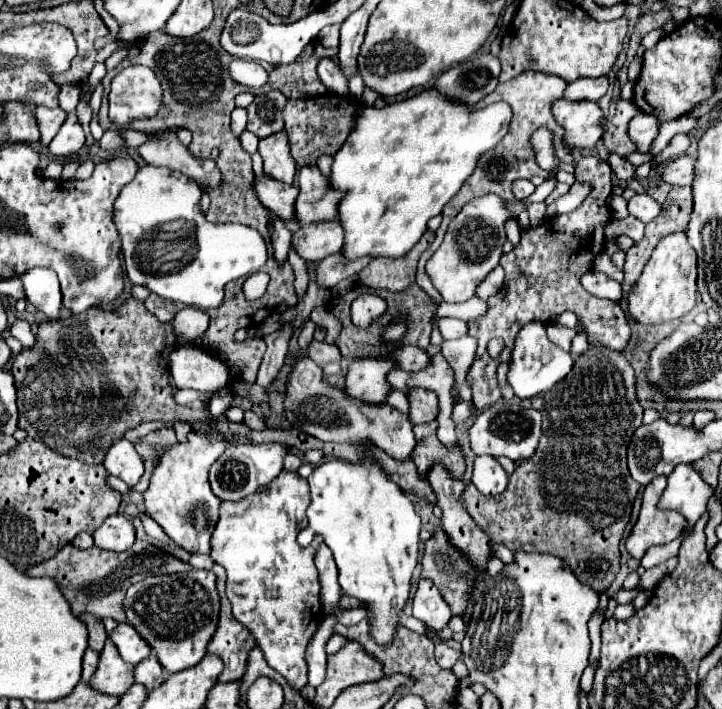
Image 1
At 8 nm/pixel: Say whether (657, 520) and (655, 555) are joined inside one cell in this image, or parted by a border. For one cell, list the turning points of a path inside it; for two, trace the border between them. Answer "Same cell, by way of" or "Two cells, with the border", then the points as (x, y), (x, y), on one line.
Two cells, with the border (640, 559), (643, 558), (643, 556), (650, 547), (669, 544), (683, 533)

